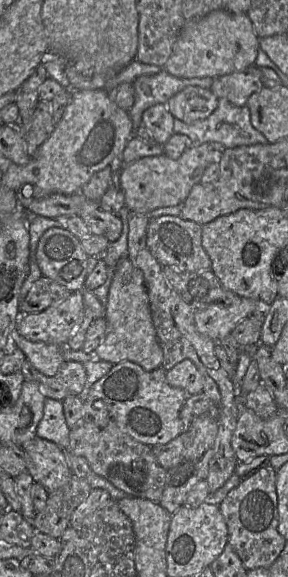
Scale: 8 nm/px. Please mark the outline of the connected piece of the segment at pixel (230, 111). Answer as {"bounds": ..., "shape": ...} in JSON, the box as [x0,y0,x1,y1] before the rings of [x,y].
{"bounds":[173,98,269,148],"shape":[[[218,98],[217,108],[205,119],[187,124],[174,118],[173,131],[188,136],[193,146],[211,143],[221,148],[233,148],[269,144],[252,126],[248,106],[234,106],[224,98]]]}

